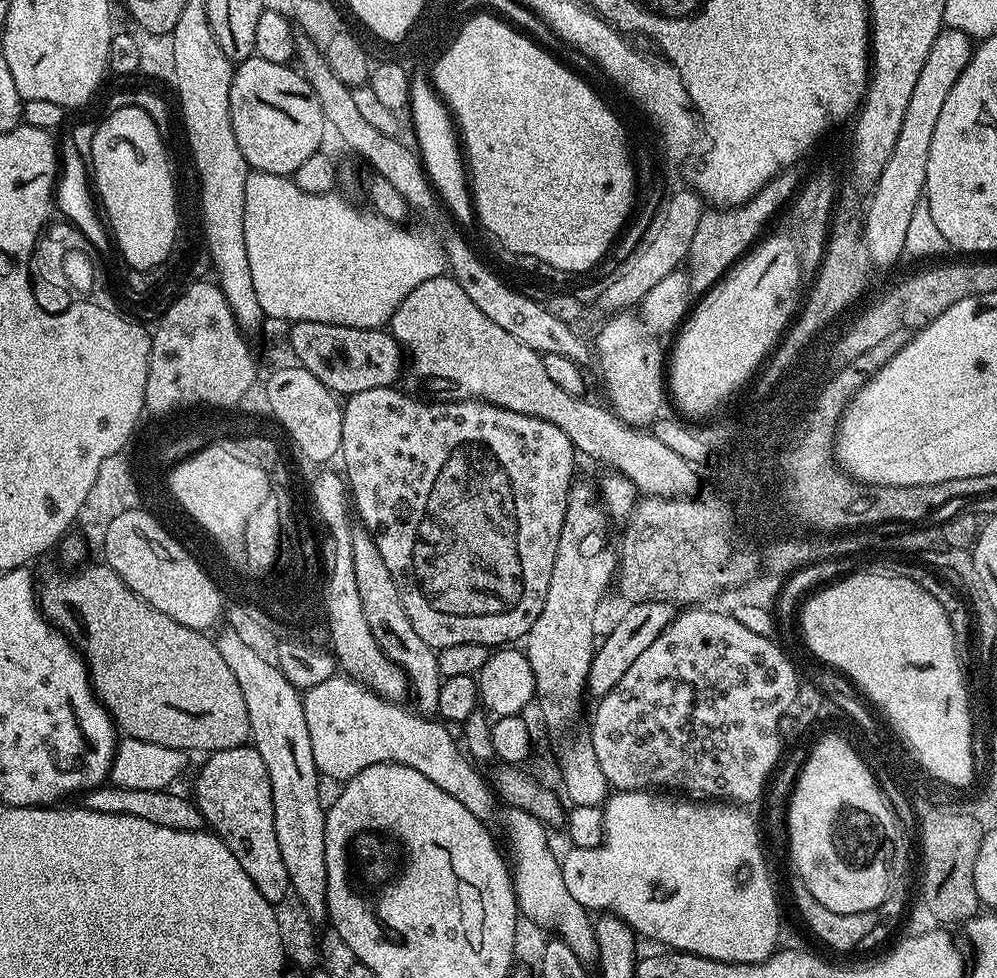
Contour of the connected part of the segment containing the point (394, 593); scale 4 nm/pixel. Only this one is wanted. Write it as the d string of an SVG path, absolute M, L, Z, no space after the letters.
M356 526L352 529L352 536L351 553L354 557L355 582L370 630L373 631L374 638L377 639L377 644L386 654L386 658L390 658L408 675L410 692L414 700L416 696L415 707L424 714L435 713L442 679L436 661L437 649L422 642L422 638L414 634L414 626L410 626L410 618L406 618L406 606L402 606L394 574L390 574L378 546L374 546L372 535L362 526Z

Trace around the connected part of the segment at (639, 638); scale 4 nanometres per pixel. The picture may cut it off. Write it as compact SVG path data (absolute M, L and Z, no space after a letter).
M666 601L629 603L625 608L625 612L620 616L620 621L609 630L605 640L603 637L599 641L593 654L587 681L587 691L591 695L593 692L593 697L599 698L610 690L614 690L614 686L618 686L622 674L626 674L626 670L630 670L634 658L638 658L638 654L642 654L642 650L649 648L654 643L654 638L658 638L658 634L662 634L662 630L666 630L666 626L671 624L678 615L677 609Z

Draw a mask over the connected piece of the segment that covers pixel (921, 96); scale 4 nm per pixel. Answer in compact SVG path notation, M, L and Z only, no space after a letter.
M945 27L934 38L934 46L930 46L930 54L922 71L918 74L918 83L910 94L910 103L906 105L906 114L902 117L902 130L898 130L898 142L894 142L894 150L878 178L875 188L871 189L872 201L867 201L863 213L863 247L866 256L876 264L892 264L899 256L905 255L906 230L910 223L910 214L914 214L914 206L922 203L922 193L928 183L928 159L930 158L930 142L934 142L934 126L938 126L938 114L942 114L942 106L946 98L952 95L958 78L969 71L968 63L972 60L972 40L960 28Z

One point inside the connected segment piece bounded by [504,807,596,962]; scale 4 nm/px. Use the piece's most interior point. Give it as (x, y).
(541, 896)

